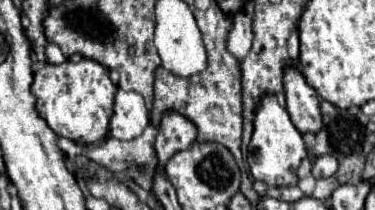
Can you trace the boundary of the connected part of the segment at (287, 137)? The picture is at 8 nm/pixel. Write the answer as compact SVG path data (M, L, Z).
M265 94L255 112L255 130L249 142L247 162L249 162L251 174L255 176L255 180L263 180L269 186L279 186L279 188L295 186L299 182L297 168L305 156L307 152L305 152L303 134L293 126L287 110L281 106L277 96Z

